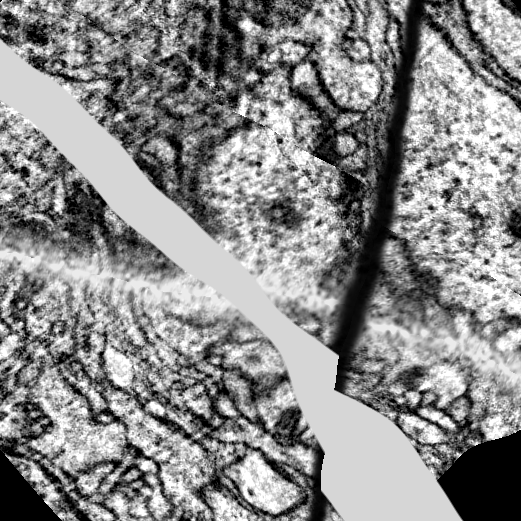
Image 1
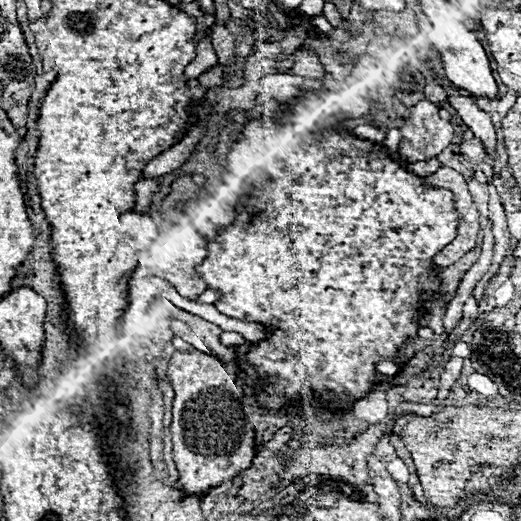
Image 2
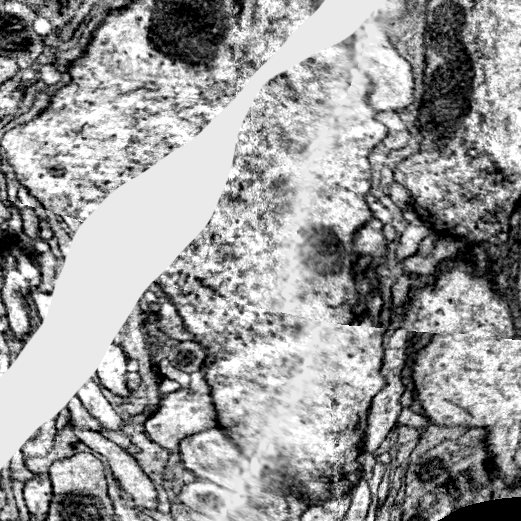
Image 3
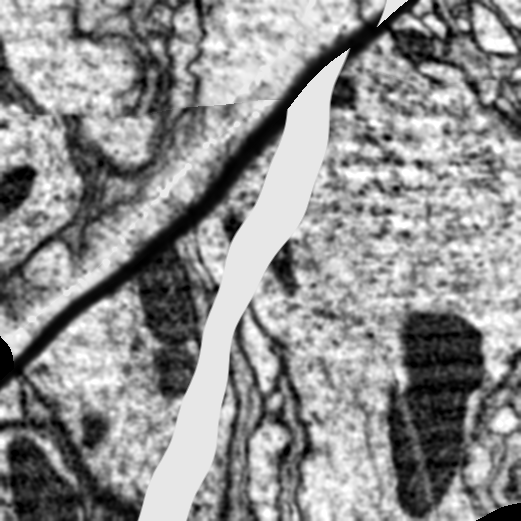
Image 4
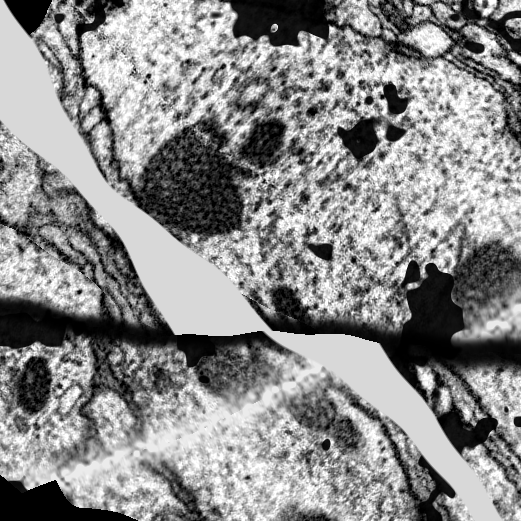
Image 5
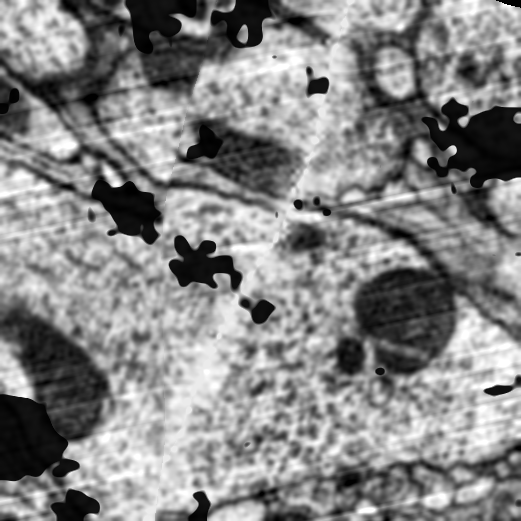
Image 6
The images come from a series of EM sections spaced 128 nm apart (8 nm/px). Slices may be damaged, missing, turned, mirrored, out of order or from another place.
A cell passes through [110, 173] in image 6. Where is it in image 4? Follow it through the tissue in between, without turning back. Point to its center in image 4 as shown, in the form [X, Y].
[265, 364]

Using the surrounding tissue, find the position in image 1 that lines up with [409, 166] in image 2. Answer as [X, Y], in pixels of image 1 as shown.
[243, 340]

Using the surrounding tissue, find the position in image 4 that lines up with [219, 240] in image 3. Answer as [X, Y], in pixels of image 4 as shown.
[402, 164]

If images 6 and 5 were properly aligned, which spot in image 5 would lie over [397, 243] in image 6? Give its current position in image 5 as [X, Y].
[135, 285]

